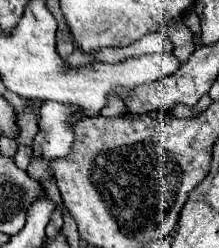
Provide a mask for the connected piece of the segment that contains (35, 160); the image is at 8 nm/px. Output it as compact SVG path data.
M44 101L40 107L40 131L32 145L32 161L28 165L28 175L42 183L42 177L50 175L48 161L56 157L66 157L72 147L72 123L68 121L72 113L82 109L74 105L64 105L56 101Z

